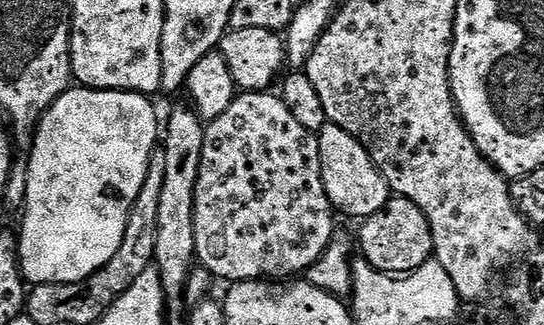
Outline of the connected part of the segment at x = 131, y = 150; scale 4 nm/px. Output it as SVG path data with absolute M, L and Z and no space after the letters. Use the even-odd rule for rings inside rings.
M75 85L39 120L33 135L35 148L27 163L23 236L20 234L17 239L19 262L28 284L76 283L87 279L121 249L127 222L161 139L161 115L159 119L151 102L148 96L136 91L99 91L96 87Z

